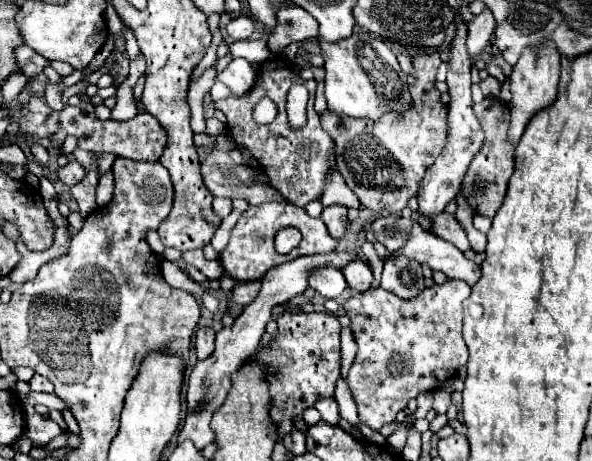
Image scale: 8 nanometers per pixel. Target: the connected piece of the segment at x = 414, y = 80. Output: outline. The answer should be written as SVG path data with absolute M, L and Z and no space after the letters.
M438 50L414 60L414 74L408 76L414 108L404 114L386 114L376 122L340 116L330 110L320 116L324 130L336 144L338 172L358 196L360 204L374 212L400 212L408 200L418 194L426 168L434 164L446 144L448 108L440 102L440 92L434 88L440 64L442 60Z

